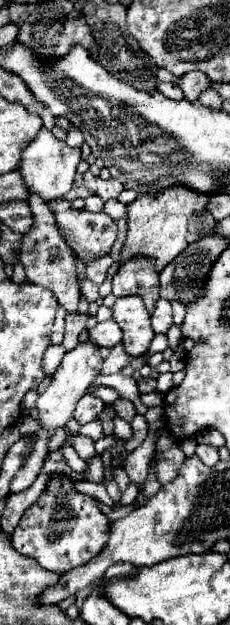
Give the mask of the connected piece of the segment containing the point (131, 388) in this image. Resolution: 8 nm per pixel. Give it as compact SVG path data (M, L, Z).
M120 373L100 374L90 384L88 390L93 391L100 385L114 388L119 392L120 398L128 399L135 405L138 414L146 414L148 407L141 402L137 382L132 376L125 376Z

